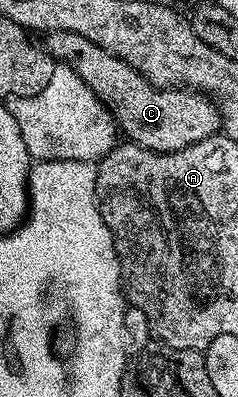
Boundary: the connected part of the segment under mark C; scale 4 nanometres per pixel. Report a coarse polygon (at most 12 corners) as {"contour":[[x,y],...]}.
{"contour":[[79,34],[43,47],[75,70],[132,143],[183,150],[218,135],[205,93],[157,88]]}

